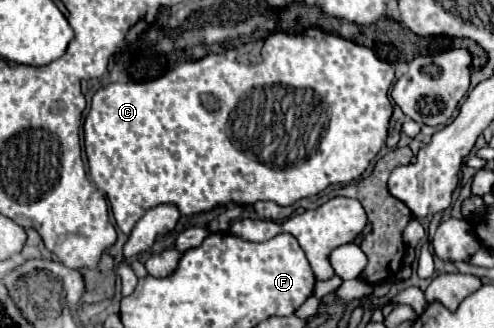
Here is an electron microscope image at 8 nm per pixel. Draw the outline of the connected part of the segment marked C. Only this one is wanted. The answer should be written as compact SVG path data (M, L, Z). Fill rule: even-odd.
M307 29L305 33L301 33L297 37L277 37L277 33L273 33L267 37L265 45L261 43L261 48L262 46L263 49L259 49L257 55L249 55L249 57L237 55L235 51L231 51L231 49L237 48L231 47L227 53L209 54L199 61L181 63L181 65L170 69L167 75L146 81L131 80L124 73L119 81L107 85L107 87L101 87L93 95L91 109L85 117L81 134L82 159L84 163L89 163L89 177L109 199L113 217L125 235L129 235L133 231L135 223L145 215L147 209L161 205L161 203L177 205L181 209L181 215L195 215L201 211L209 211L217 205L227 205L227 203L253 205L255 201L273 201L281 207L289 207L299 199L313 197L313 195L321 193L329 185L349 183L349 181L357 179L369 167L369 163L375 159L375 155L383 149L389 119L393 113L393 105L389 101L389 87L393 83L393 67L389 63L379 61L371 49L357 45L353 41L347 41L339 35L323 33L321 29Z

